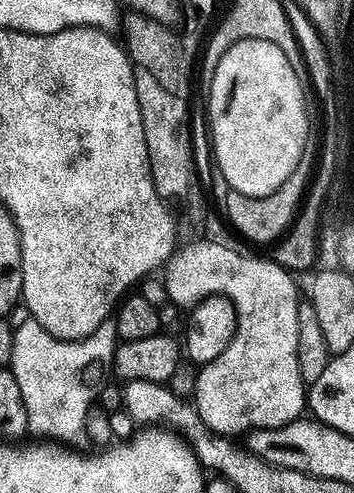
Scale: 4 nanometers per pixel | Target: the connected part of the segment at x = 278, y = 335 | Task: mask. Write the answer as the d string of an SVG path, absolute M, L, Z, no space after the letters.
M203 240L192 243L184 248L182 245L165 265L161 279L169 296L224 296L233 302L237 310L237 330L233 334L233 342L229 342L221 358L213 358L213 362L202 365L195 377L193 403L200 418L212 432L228 438L256 428L280 428L300 419L305 412L308 389L301 378L297 358L297 310L301 297L295 289L296 277L271 258L262 260L259 256L246 256L239 248L226 249Z

